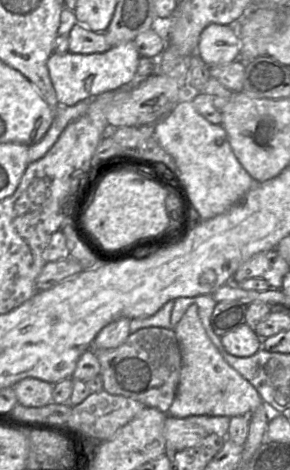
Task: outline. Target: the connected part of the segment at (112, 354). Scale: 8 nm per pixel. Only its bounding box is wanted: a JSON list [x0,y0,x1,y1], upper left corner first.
[95,327,182,413]

